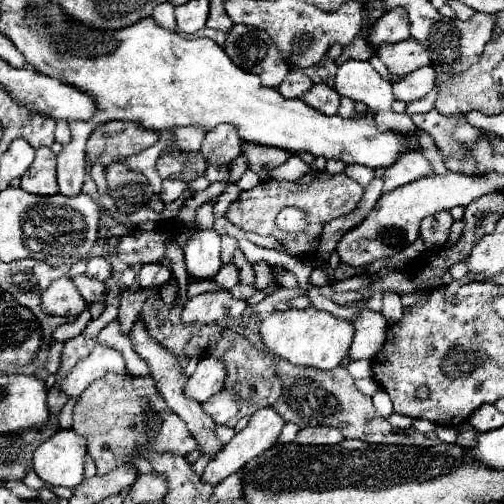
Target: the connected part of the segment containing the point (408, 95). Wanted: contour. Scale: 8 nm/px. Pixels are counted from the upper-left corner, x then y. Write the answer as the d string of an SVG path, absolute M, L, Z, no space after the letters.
M428 65L425 68L415 70L413 74L407 74L403 80L393 84L393 94L397 100L403 102L413 102L423 98L435 84L435 72L433 66Z

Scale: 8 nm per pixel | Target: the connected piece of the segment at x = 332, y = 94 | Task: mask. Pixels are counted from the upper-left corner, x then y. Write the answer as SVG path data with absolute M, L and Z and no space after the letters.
M315 84L307 94L301 96L301 100L323 114L337 114L339 110L339 94L327 84Z

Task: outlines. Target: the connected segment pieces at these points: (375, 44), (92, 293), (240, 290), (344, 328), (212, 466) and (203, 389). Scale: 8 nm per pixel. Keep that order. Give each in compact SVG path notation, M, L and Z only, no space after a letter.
M397 7L385 12L371 30L367 40L369 48L377 50L381 44L393 44L409 38L408 14L404 8Z
M77 276L73 278L75 286L79 288L81 296L89 302L89 304L95 304L95 302L103 302L105 300L105 284L99 282L99 280L93 280L89 276Z
M237 284L237 286L231 290L231 296L233 296L235 300L247 300L247 298L251 298L255 292L257 292L257 288L255 288L255 286Z
M317 308L307 310L285 310L273 312L261 322L261 340L263 344L279 358L297 364L311 366L319 370L333 370L347 356L349 346L353 342L353 324L341 318L331 316L329 312L321 312Z
M261 408L261 410L257 410L257 412L251 416L247 428L241 430L241 432L237 432L237 434L233 436L233 440L221 450L221 454L217 454L215 460L211 460L211 462L207 464L207 468L205 468L203 476L201 476L201 480L207 482L207 484L211 484L211 486L215 486L215 484L219 484L221 480L225 480L229 474L241 470L251 458L263 454L269 446L273 446L273 444L277 442L283 424L285 424L285 420L283 420L273 408Z
M201 358L197 370L187 380L183 394L195 402L205 402L213 394L221 392L225 376L227 376L225 364L219 358Z

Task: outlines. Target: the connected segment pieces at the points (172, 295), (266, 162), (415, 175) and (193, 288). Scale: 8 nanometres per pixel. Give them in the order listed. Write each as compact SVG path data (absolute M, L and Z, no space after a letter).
M175 280L167 282L165 286L161 286L159 294L161 294L161 300L163 300L165 304L173 304L175 298L177 298L177 282L175 282Z
M245 142L241 146L241 154L245 156L249 168L253 172L261 172L261 170L271 170L281 166L283 162L287 162L287 158L291 154L285 154L285 150L273 150L273 146L257 146L251 142Z
M409 152L409 154L403 154L399 157L399 160L395 161L393 166L389 166L383 174L383 180L385 180L385 192L389 190L395 190L399 186L405 186L413 180L419 180L423 176L429 176L433 174L433 168L431 164L423 158L421 152Z
M191 282L191 284L189 284L189 288L187 288L187 296L189 296L189 298L193 298L193 296L197 296L197 294L201 294L201 292L218 290L220 290L220 288L217 284L213 284L213 282Z

